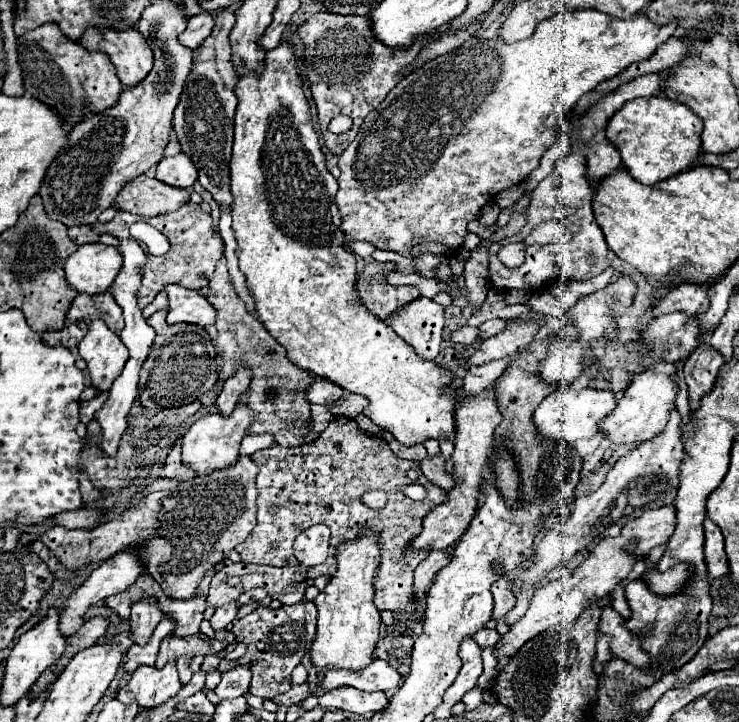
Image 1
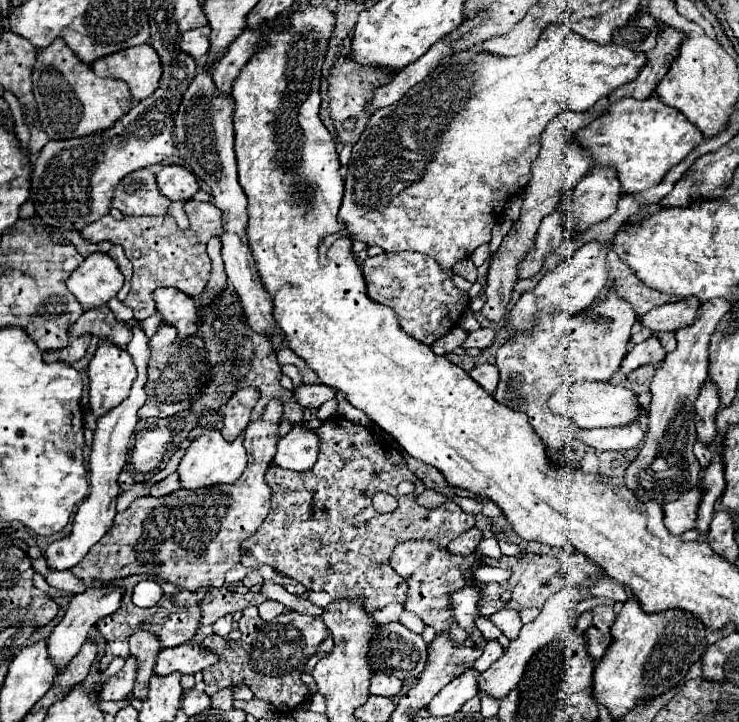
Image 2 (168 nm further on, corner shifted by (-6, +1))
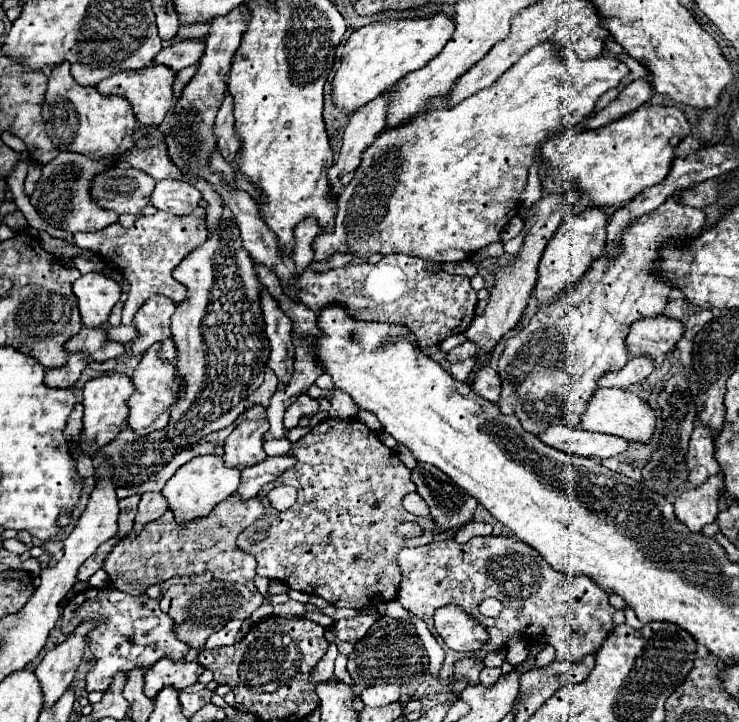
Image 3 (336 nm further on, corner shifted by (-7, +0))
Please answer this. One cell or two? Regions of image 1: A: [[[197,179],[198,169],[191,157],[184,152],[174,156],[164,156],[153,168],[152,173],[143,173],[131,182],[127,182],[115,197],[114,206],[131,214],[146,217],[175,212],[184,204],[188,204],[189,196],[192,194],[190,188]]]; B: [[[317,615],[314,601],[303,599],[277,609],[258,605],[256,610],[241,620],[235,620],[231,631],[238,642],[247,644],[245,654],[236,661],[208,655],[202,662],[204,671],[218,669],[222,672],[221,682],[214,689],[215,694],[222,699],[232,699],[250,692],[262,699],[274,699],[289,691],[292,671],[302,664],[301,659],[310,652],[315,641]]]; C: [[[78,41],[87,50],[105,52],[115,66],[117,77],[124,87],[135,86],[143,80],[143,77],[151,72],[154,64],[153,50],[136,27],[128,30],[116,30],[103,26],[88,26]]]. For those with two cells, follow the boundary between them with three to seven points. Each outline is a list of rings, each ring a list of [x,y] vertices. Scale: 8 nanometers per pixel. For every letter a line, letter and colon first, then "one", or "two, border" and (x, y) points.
A: two, border (152, 173), (164, 183), (189, 189)
B: two, border (221, 671), (229, 668), (234, 663), (245, 662), (251, 671), (249, 691)
C: one

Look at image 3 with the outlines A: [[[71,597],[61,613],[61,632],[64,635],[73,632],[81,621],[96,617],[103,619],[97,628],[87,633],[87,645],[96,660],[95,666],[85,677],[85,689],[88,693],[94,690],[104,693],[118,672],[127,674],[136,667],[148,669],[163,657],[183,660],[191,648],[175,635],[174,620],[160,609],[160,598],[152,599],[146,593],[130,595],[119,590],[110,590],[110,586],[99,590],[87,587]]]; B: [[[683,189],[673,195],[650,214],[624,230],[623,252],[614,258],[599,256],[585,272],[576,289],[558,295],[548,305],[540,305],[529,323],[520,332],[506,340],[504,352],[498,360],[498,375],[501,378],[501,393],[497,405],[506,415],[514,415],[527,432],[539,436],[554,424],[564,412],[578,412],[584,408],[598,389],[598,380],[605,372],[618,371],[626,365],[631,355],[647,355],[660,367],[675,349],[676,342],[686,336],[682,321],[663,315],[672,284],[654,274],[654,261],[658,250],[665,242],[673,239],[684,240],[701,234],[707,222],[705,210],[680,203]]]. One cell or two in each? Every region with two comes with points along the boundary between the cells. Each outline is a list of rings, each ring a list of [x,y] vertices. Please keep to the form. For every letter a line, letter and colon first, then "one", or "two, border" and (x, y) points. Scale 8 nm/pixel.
A: one
B: two, border (662, 315), (642, 317), (630, 325), (625, 338), (625, 344), (631, 354)

